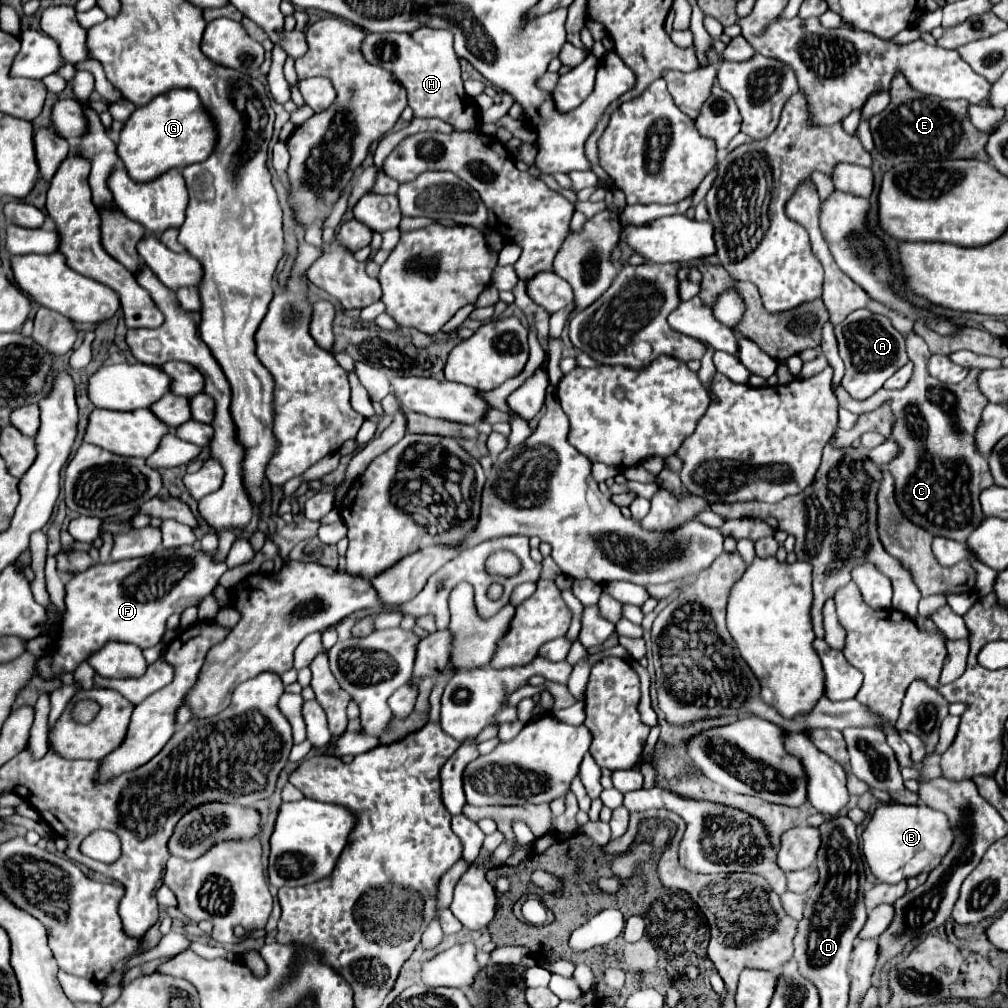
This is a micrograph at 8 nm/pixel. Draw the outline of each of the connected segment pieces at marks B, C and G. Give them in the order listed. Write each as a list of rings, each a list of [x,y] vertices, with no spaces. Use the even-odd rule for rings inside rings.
[[[879,805],[865,831],[863,831],[863,855],[871,873],[883,883],[899,883],[919,873],[929,873],[939,865],[947,845],[951,845],[951,827],[943,813],[929,809],[927,805]]]
[[[915,333],[907,335],[907,353],[909,353],[909,357],[915,365],[915,377],[911,379],[911,385],[907,385],[905,389],[899,389],[899,391],[879,389],[867,401],[855,401],[843,387],[839,387],[839,395],[837,395],[839,407],[845,407],[851,413],[861,415],[861,413],[875,411],[885,403],[891,405],[891,413],[893,413],[891,437],[899,445],[899,455],[887,465],[887,469],[895,479],[895,501],[897,501],[901,513],[909,521],[913,521],[915,525],[927,529],[933,537],[945,537],[945,539],[953,539],[953,541],[963,543],[969,537],[971,529],[975,529],[975,525],[979,525],[979,521],[983,521],[983,513],[979,509],[979,493],[983,491],[983,487],[993,485],[991,473],[989,473],[989,467],[987,467],[987,457],[981,455],[977,451],[977,445],[975,445],[975,431],[981,423],[981,411],[989,401],[987,401],[987,397],[983,397],[983,393],[979,393],[979,389],[975,385],[979,369],[971,369],[969,377],[963,383],[963,391],[953,391],[955,403],[957,403],[957,399],[961,401],[961,397],[965,399],[965,433],[963,433],[963,427],[961,427],[961,433],[951,435],[951,417],[957,415],[955,409],[953,409],[955,403],[949,403],[951,391],[949,389],[947,389],[947,393],[939,391],[939,389],[945,389],[945,387],[935,377],[931,377],[927,373],[927,361],[931,357],[927,343]]]
[[[173,89],[169,93],[155,97],[149,105],[133,111],[133,115],[125,121],[125,125],[119,133],[117,155],[123,161],[125,171],[133,181],[149,183],[149,181],[161,177],[163,173],[167,173],[169,169],[183,169],[185,165],[201,163],[203,159],[207,159],[215,147],[215,137],[217,137],[215,125],[213,125],[213,121],[209,121],[209,115],[203,111],[197,93],[191,89]]]

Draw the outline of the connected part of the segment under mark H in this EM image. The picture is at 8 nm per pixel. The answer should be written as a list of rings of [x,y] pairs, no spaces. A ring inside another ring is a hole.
[[[419,27],[411,33],[369,33],[363,41],[363,55],[373,65],[391,71],[405,85],[415,117],[437,117],[457,131],[467,131],[477,125],[477,107],[463,91],[459,59],[453,51],[453,35],[447,29]]]

